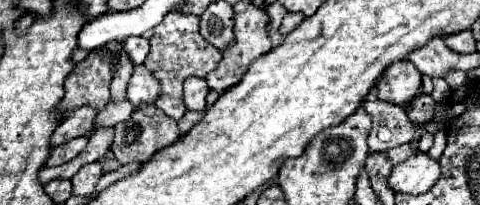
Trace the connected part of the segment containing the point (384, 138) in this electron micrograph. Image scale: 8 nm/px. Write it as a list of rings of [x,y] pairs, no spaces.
[[[367,100],[363,108],[369,112],[373,120],[373,130],[369,134],[369,150],[389,150],[409,142],[411,138],[425,131],[425,124],[414,124],[407,118],[405,108],[383,102],[383,100]]]

